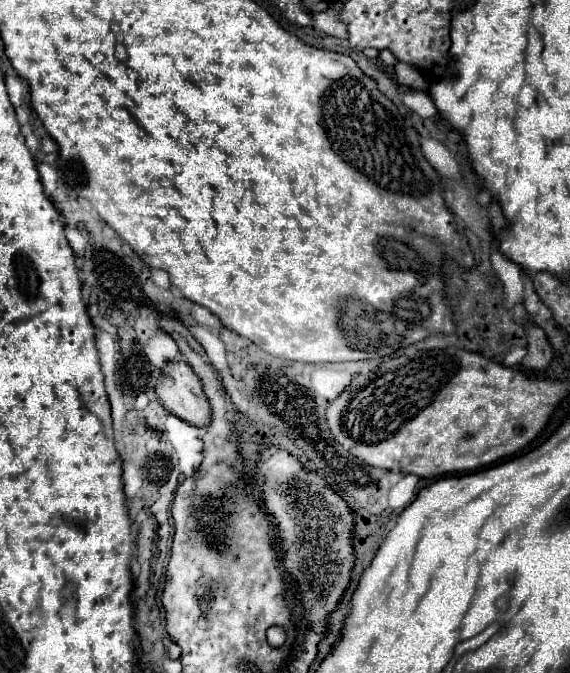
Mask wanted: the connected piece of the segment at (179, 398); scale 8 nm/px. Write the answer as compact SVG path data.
M168 363L168 371L156 385L160 403L194 427L210 425L210 403L198 375L186 363Z

